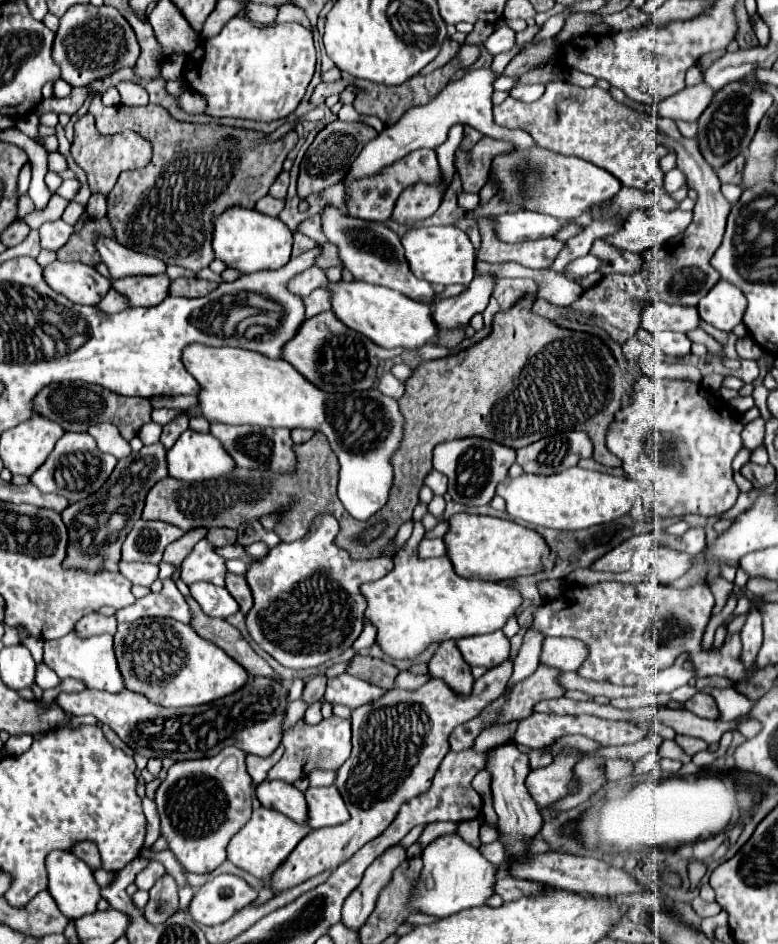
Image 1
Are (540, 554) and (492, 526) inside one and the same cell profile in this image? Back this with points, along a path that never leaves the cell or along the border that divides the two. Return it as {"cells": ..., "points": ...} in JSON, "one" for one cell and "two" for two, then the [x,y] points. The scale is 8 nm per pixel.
{"cells":"one","points":[[514,547]]}

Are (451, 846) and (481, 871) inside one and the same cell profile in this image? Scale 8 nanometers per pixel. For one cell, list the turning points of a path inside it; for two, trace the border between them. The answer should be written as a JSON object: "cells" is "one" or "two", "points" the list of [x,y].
{"cells":"one","points":[[466,858]]}

